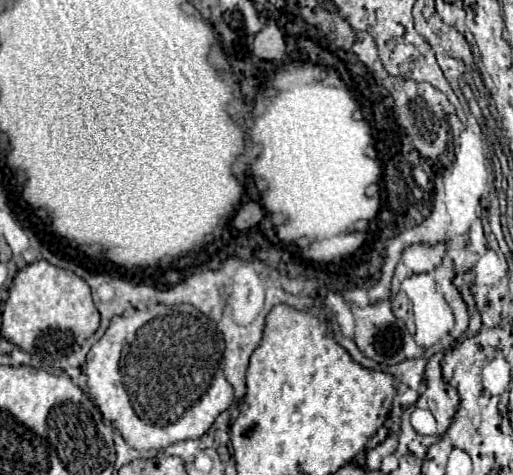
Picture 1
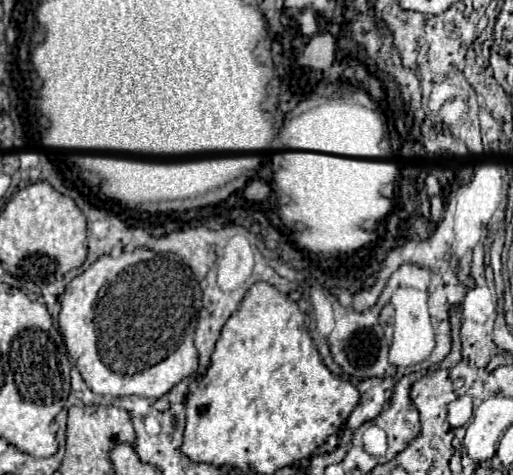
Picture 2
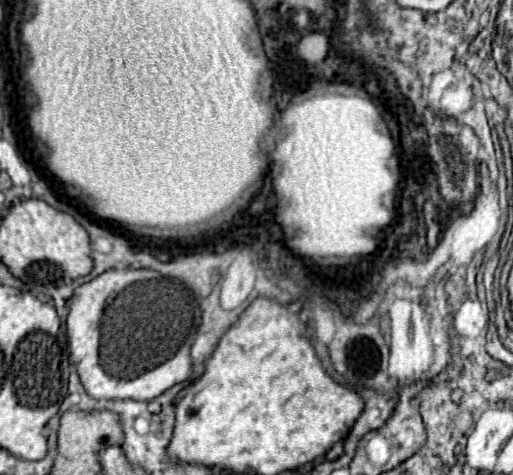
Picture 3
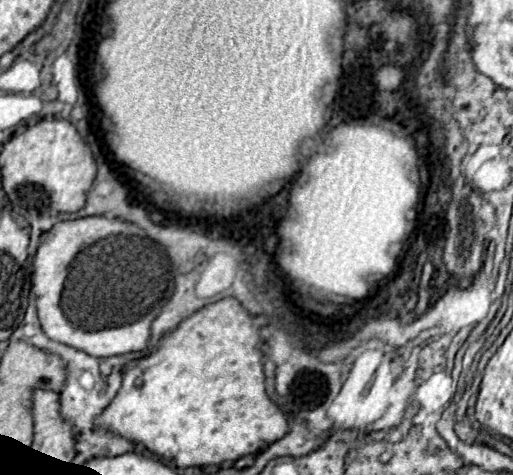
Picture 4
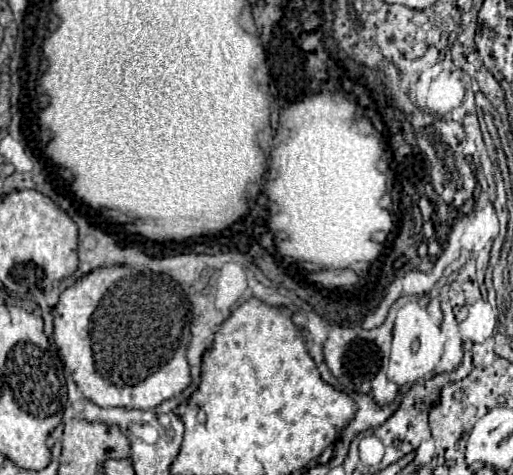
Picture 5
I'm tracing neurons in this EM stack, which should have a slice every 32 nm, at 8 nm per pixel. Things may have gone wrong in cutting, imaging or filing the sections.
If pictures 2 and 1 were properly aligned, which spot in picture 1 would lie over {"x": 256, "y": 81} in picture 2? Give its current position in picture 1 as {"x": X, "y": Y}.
{"x": 215, "y": 83}

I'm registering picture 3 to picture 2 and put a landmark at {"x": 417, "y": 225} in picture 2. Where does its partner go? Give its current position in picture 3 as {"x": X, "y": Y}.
{"x": 413, "y": 243}

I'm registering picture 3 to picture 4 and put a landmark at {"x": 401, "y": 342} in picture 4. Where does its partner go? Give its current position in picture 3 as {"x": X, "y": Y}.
{"x": 423, "y": 284}

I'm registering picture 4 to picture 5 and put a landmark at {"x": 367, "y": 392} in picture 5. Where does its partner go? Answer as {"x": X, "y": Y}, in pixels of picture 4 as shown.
{"x": 300, "y": 421}

